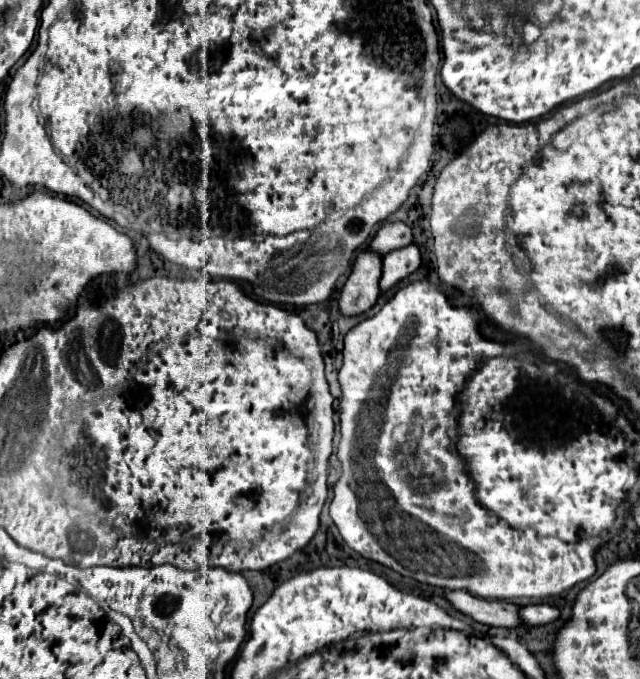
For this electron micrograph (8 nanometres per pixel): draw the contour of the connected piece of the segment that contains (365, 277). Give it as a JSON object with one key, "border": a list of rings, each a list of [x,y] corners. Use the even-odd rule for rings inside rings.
{"border":[[[362,252],[352,266],[352,272],[340,290],[338,308],[342,316],[360,316],[368,312],[378,296],[380,286],[378,280],[382,276],[382,260],[372,252]]]}

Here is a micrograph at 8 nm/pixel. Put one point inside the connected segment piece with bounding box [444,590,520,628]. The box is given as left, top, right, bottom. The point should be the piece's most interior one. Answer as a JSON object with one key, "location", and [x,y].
{"location":[492,612]}

